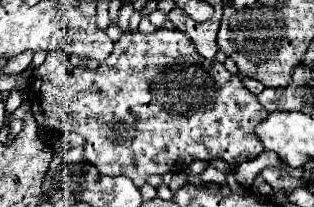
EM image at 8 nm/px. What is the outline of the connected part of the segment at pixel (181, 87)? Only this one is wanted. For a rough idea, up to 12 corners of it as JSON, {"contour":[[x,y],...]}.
{"contour":[[182,31],[122,33],[96,69],[50,51],[36,123],[100,175],[228,165],[268,111]]}

